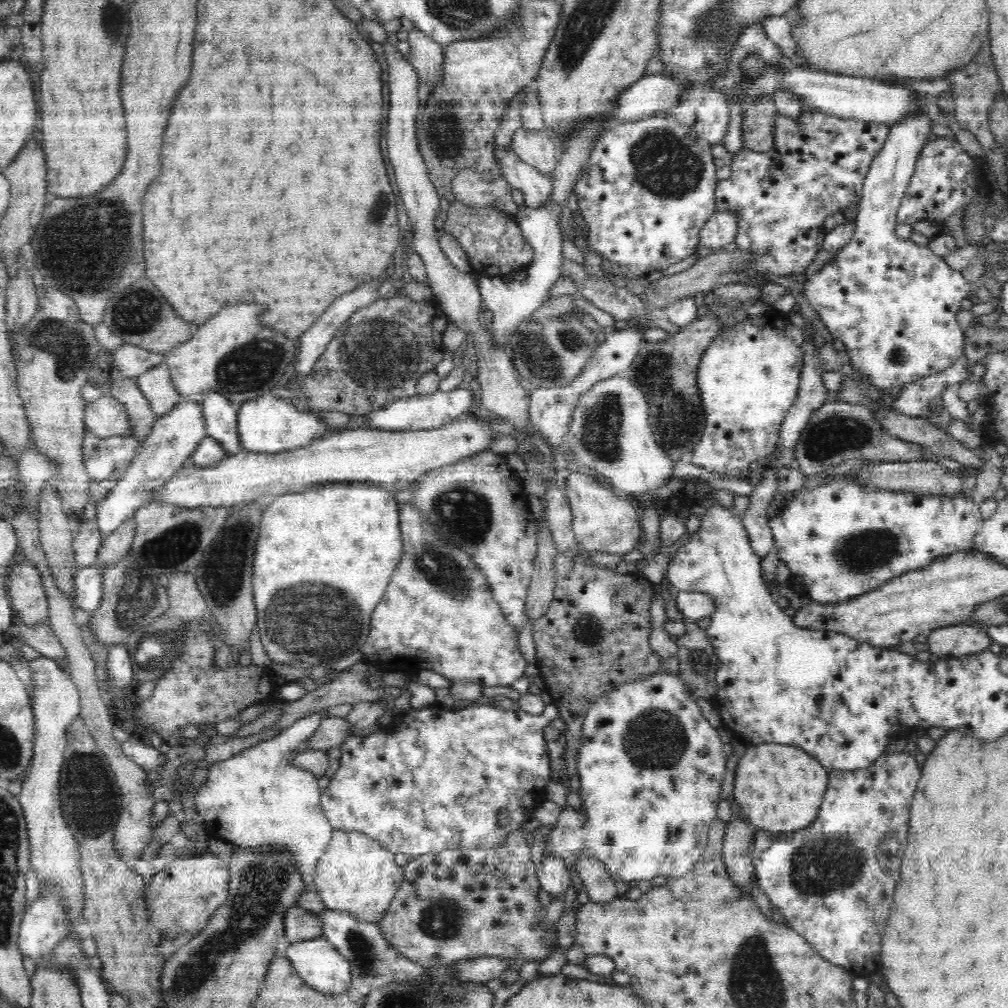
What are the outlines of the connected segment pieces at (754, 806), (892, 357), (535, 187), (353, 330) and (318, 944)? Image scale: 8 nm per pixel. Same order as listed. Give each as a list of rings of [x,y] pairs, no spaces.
[[[776,742],[750,746],[752,748],[748,748],[738,762],[731,796],[740,806],[742,816],[759,831],[770,831],[773,834],[799,831],[814,822],[827,791],[829,771],[818,759],[797,746]]]
[[[917,113],[912,117],[905,117],[904,121],[891,127],[885,145],[882,147],[882,150],[880,150],[878,157],[869,167],[865,181],[863,182],[861,199],[858,202],[859,211],[855,222],[856,229],[853,233],[851,242],[848,242],[846,246],[843,246],[837,251],[829,263],[826,263],[817,273],[813,274],[808,280],[805,280],[802,283],[803,296],[810,303],[812,310],[820,316],[820,320],[825,324],[826,328],[828,328],[828,332],[833,336],[833,340],[838,340],[838,342],[844,344],[848,358],[850,359],[849,363],[855,371],[854,378],[866,386],[873,394],[886,394],[886,392],[887,394],[890,394],[890,392],[894,392],[894,390],[903,389],[906,384],[912,384],[912,382],[920,381],[935,373],[943,372],[944,370],[947,370],[947,368],[950,368],[952,364],[956,364],[956,360],[964,354],[962,351],[962,346],[964,346],[964,330],[960,329],[960,324],[958,324],[958,320],[956,319],[958,312],[960,312],[960,302],[967,297],[970,291],[974,293],[976,288],[986,285],[986,276],[981,277],[975,283],[970,283],[964,279],[964,276],[960,271],[950,268],[948,263],[946,263],[943,258],[936,256],[935,252],[932,252],[929,247],[920,246],[909,240],[901,240],[896,235],[896,226],[899,224],[896,220],[896,214],[901,201],[906,194],[910,179],[915,173],[915,165],[921,154],[921,150],[928,144],[928,136],[932,126],[934,125],[930,117],[926,117],[924,113]]]
[[[502,148],[500,169],[502,177],[512,188],[523,191],[525,202],[523,207],[540,207],[550,203],[552,181],[550,176],[540,174],[535,167],[526,165],[510,148]]]
[[[404,293],[392,298],[380,297],[374,302],[368,304],[368,306],[359,308],[354,314],[352,314],[352,316],[350,316],[350,318],[348,318],[348,320],[344,321],[342,328],[336,332],[336,338],[328,343],[326,350],[320,355],[316,364],[314,364],[312,373],[299,386],[298,395],[302,397],[303,402],[307,403],[313,412],[320,412],[321,410],[322,412],[336,411],[345,412],[350,415],[354,414],[354,412],[358,412],[358,414],[366,414],[368,408],[378,409],[394,402],[395,400],[412,397],[416,395],[415,386],[419,378],[426,372],[434,372],[436,370],[436,365],[442,363],[444,356],[446,356],[446,348],[443,345],[441,338],[448,322],[449,320],[447,319],[447,316],[443,313],[443,309],[434,297],[432,300],[422,301],[420,303],[412,301],[412,299],[407,297]]]
[[[326,937],[297,941],[296,944],[290,944],[283,955],[292,963],[298,976],[318,992],[324,994],[347,993],[350,989],[353,974],[350,963],[336,950],[333,944],[326,940]]]

